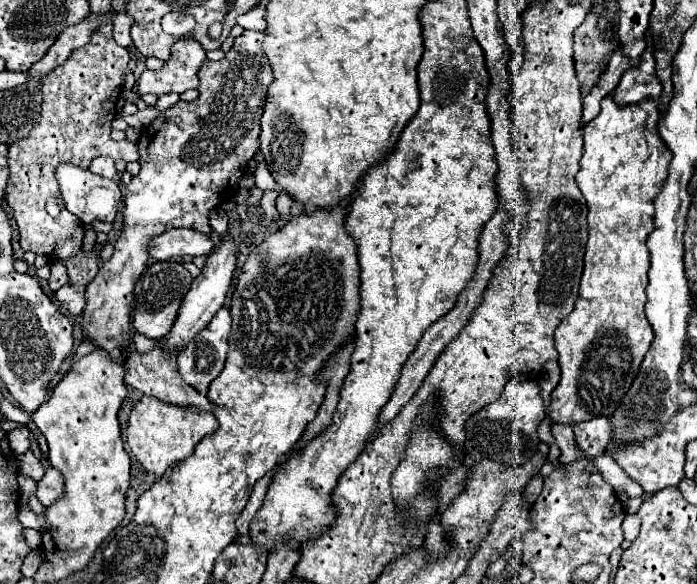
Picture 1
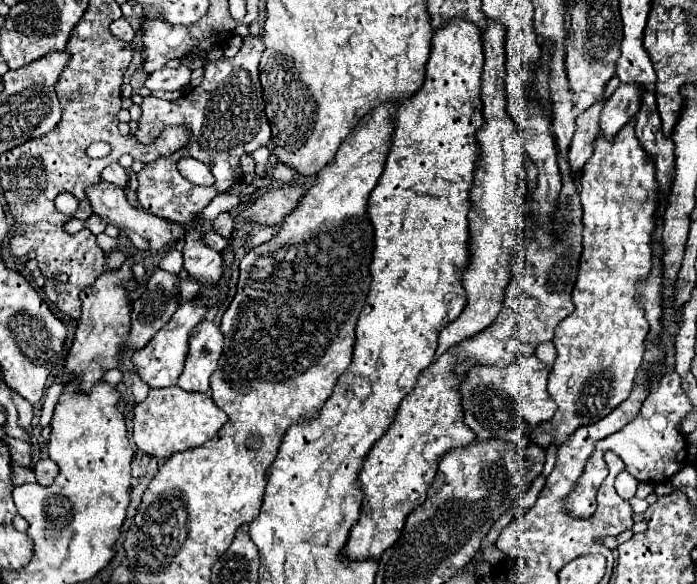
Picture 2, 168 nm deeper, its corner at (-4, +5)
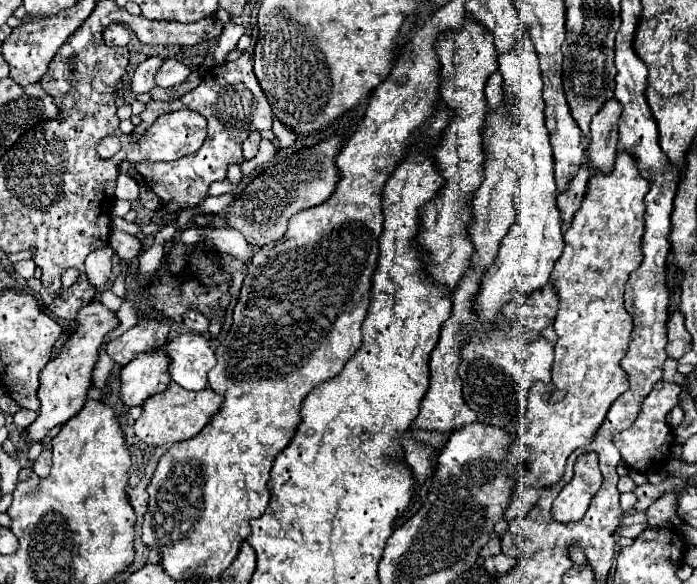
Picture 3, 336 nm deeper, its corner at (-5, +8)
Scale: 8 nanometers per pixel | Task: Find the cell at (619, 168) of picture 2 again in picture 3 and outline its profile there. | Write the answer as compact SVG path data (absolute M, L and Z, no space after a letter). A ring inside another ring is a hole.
M618 152L614 170L608 174L594 172L588 180L588 190L584 194L582 206L576 212L570 228L564 234L566 248L558 260L558 264L552 270L550 282L556 286L556 292L560 296L560 312L554 320L554 330L558 334L558 342L554 346L554 362L552 362L552 382L558 390L564 390L566 396L550 404L546 402L548 388L540 382L532 388L528 396L526 414L516 416L518 422L508 424L506 429L512 434L516 433L516 444L510 448L508 460L516 466L524 466L524 474L518 478L516 490L528 488L528 486L550 486L560 480L564 474L566 458L570 452L574 452L580 446L586 446L592 442L592 436L600 428L602 420L606 418L610 406L614 400L628 390L628 374L622 370L620 362L628 352L630 334L632 334L632 316L624 308L624 288L630 272L634 272L640 266L642 252L640 242L644 234L644 196L648 194L648 182L644 176L640 176L640 170L636 168L636 160L628 156L628 152Z

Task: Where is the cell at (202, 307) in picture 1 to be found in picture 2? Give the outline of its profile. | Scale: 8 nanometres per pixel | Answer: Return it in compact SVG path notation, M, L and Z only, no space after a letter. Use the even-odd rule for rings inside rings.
M185 301L177 307L175 315L171 317L171 321L167 325L163 325L161 331L155 333L155 337L151 339L151 343L147 343L147 347L135 351L131 355L133 361L133 369L139 375L139 379L143 383L147 383L151 389L159 389L159 387L171 387L177 383L179 373L183 371L183 363L185 363L185 353L187 353L187 339L189 339L189 331L203 319L203 315L207 313L207 309L203 309L197 301Z

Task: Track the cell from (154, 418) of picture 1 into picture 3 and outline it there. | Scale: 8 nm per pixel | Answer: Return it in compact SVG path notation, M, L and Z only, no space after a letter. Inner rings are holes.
M170 382L170 386L164 392L150 396L142 404L142 414L134 422L134 434L148 446L166 446L166 444L172 446L176 442L184 442L198 436L204 430L204 426L220 412L220 408L222 408L222 396L214 394L210 388L192 392Z

